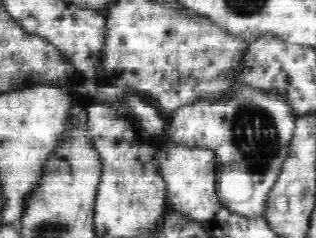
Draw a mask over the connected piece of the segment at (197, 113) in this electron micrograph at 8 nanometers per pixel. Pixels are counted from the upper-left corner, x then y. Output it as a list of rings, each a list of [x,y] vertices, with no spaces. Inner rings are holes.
[[[242,86],[232,90],[232,94],[222,102],[196,102],[176,110],[170,118],[168,134],[169,140],[174,143],[214,149],[218,168],[216,192],[222,206],[242,216],[264,216],[268,208],[268,195],[277,181],[283,162],[288,158],[297,117],[282,95]]]

